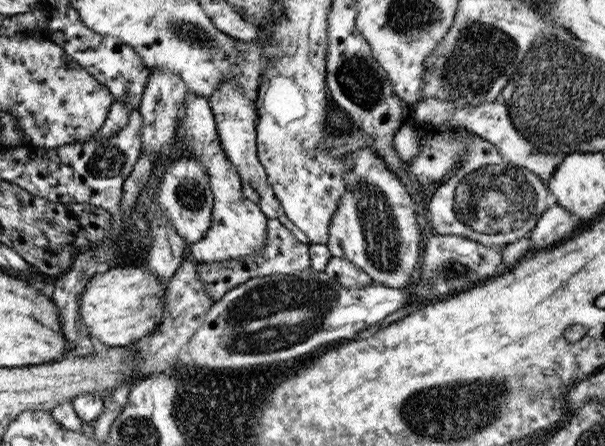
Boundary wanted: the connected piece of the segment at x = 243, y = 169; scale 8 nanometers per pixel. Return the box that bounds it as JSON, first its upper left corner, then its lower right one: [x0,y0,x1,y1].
[208,82,310,244]

